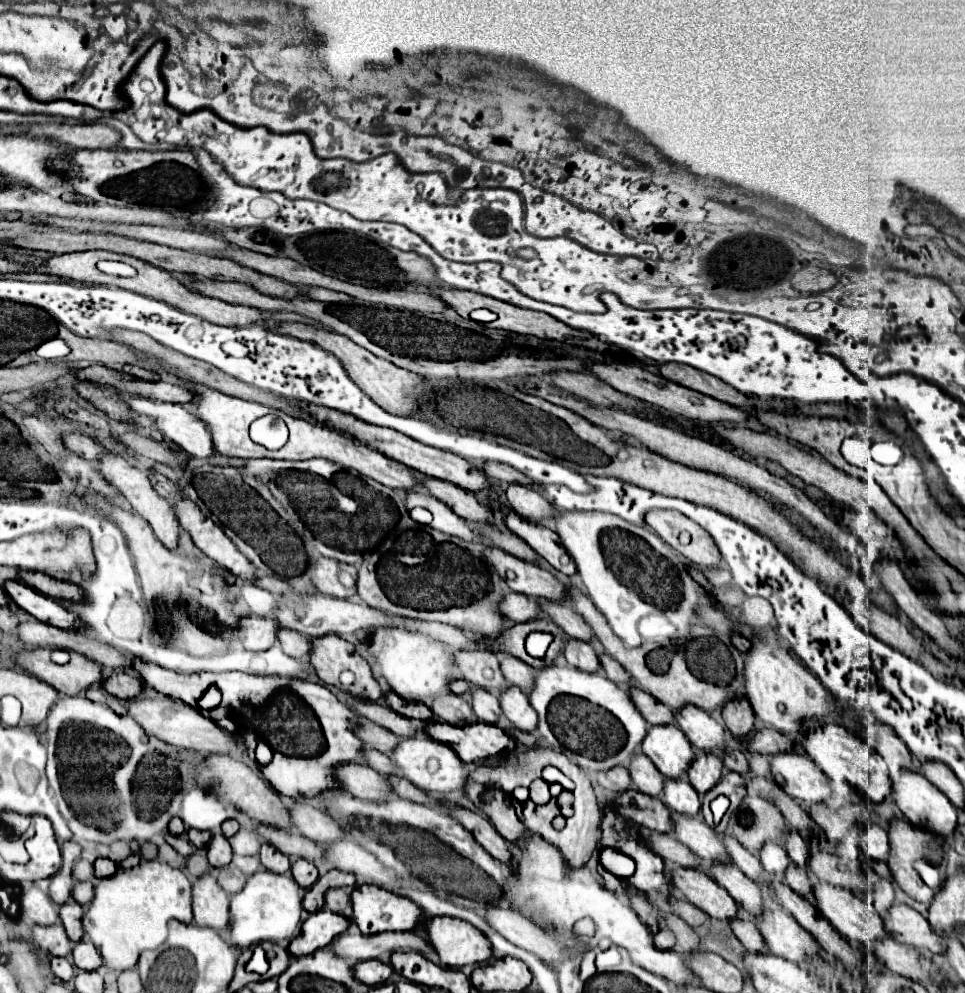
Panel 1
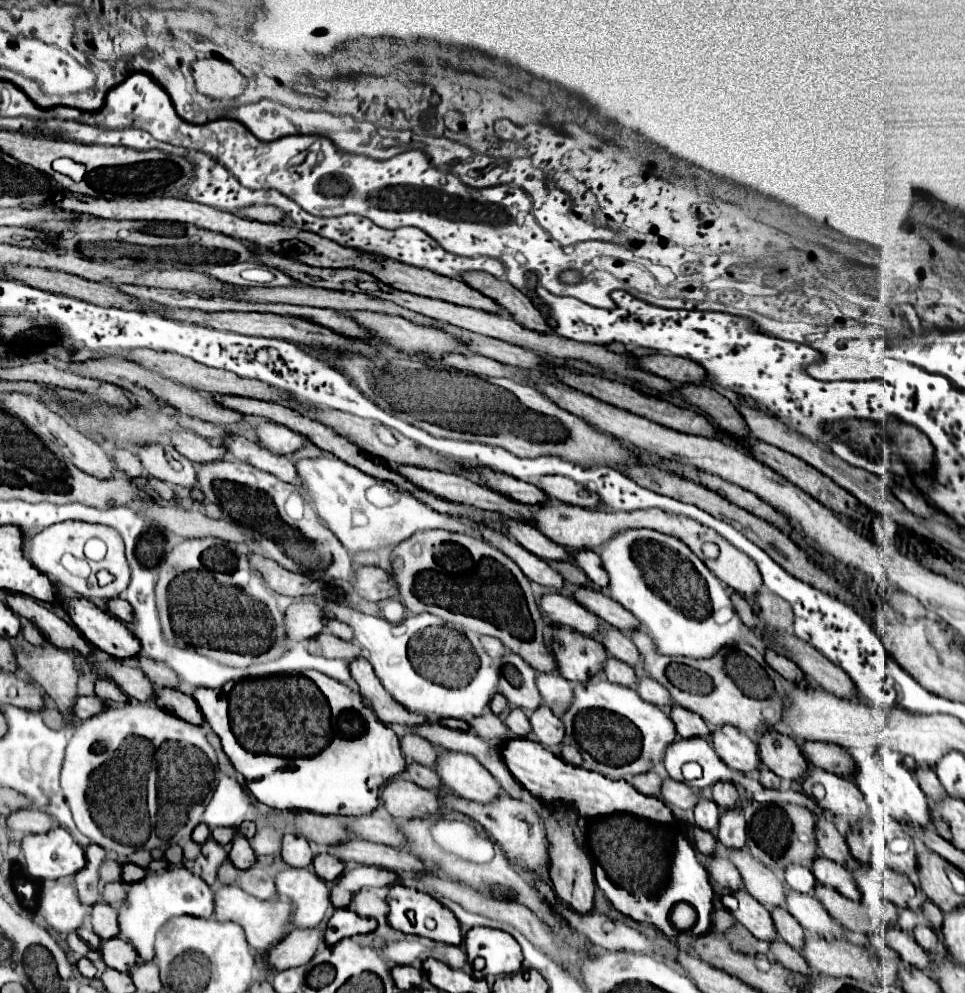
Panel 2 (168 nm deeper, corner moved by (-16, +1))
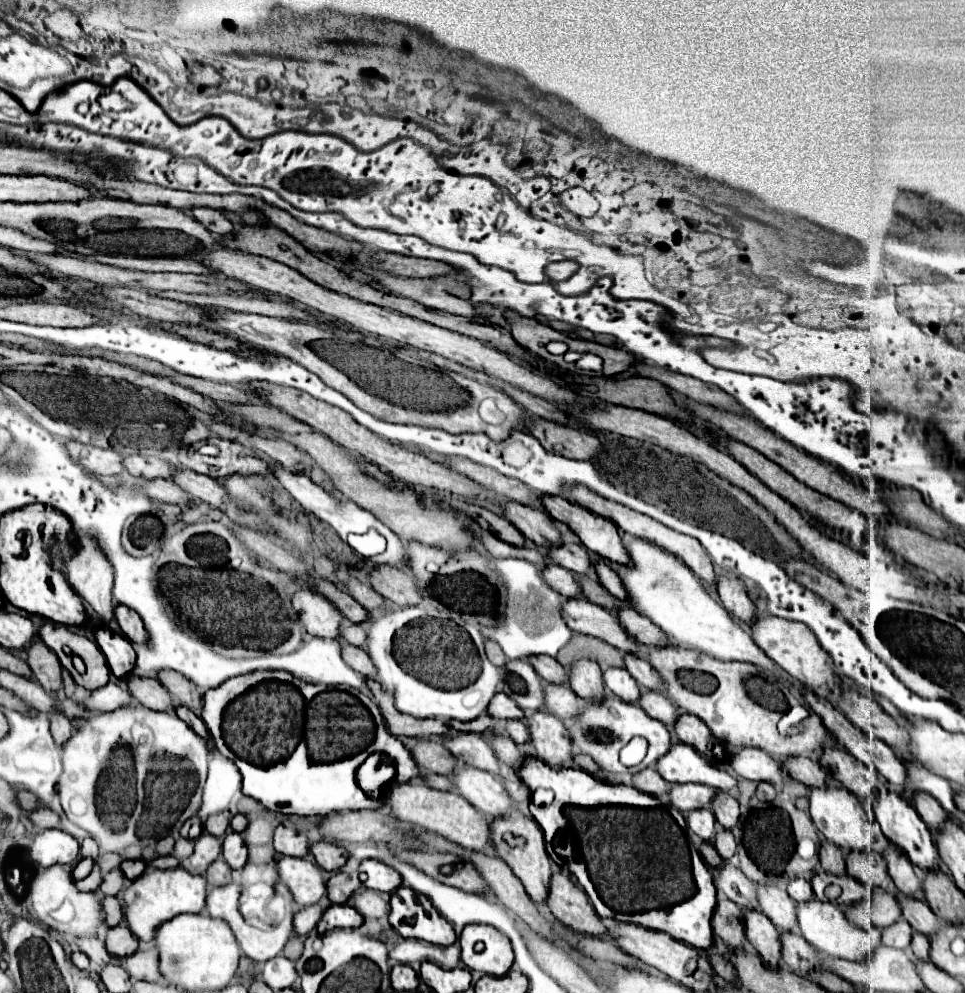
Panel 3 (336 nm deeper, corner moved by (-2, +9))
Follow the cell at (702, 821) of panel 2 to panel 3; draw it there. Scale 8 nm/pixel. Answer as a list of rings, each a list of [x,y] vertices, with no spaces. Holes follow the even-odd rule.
[[[694,809],[688,815],[688,827],[704,841],[712,841],[716,833],[716,817],[710,809]]]

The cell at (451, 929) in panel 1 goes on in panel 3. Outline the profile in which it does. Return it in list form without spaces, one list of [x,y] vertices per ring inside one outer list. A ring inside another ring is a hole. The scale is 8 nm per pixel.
[[[466,925],[460,935],[462,961],[468,969],[502,977],[512,967],[514,955],[510,941],[488,925]]]

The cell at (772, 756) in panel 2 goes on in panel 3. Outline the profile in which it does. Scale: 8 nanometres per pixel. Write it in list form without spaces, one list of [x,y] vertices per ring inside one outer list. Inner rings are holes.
[[[788,757],[786,761],[782,761],[782,769],[786,771],[788,777],[792,777],[808,787],[820,787],[828,781],[826,771],[808,757]]]

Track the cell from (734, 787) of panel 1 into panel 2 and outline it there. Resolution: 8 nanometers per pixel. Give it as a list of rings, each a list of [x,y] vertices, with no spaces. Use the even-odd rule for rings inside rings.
[[[724,811],[720,817],[720,829],[718,829],[718,841],[724,843],[728,849],[742,849],[746,843],[746,821],[744,811]]]

